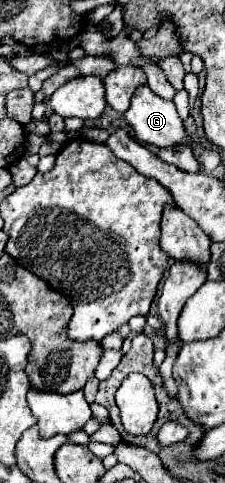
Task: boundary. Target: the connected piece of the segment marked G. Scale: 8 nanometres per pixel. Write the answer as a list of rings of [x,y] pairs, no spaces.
[[[149,86],[137,88],[125,120],[133,126],[137,138],[155,148],[171,148],[177,144],[193,146],[183,120],[171,100],[163,100]]]

